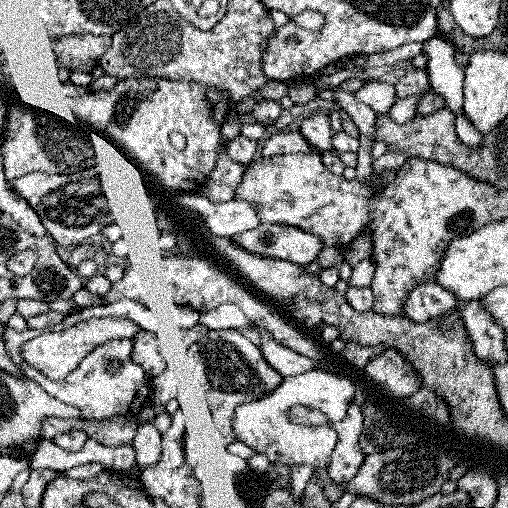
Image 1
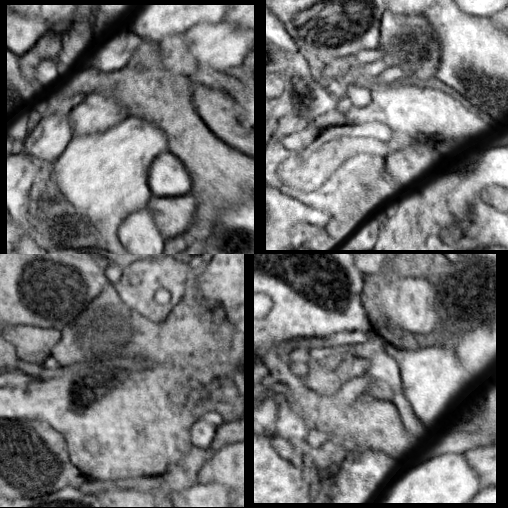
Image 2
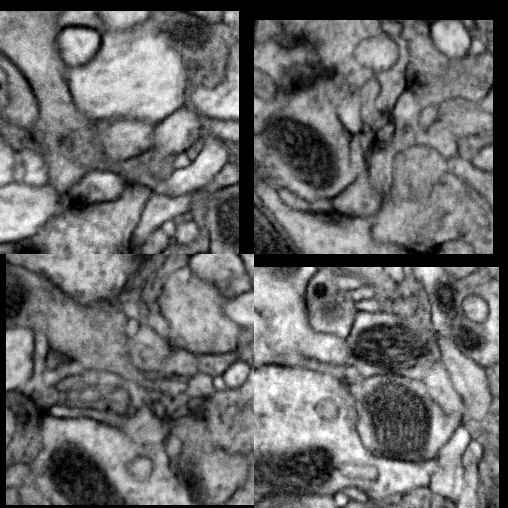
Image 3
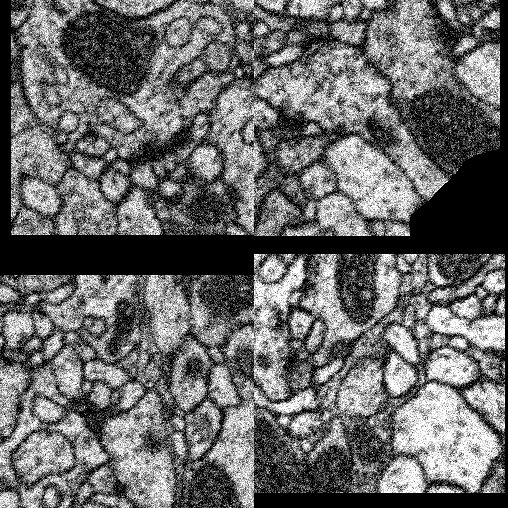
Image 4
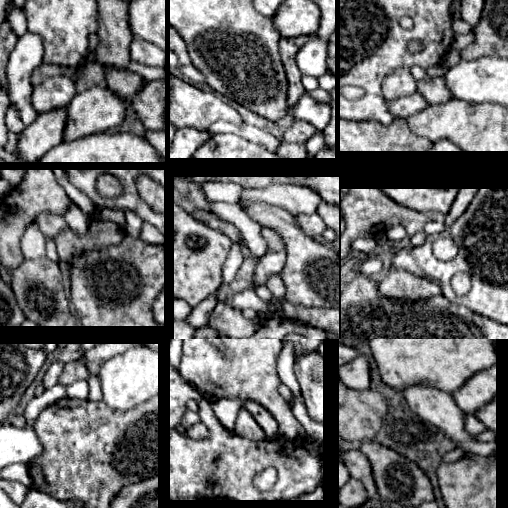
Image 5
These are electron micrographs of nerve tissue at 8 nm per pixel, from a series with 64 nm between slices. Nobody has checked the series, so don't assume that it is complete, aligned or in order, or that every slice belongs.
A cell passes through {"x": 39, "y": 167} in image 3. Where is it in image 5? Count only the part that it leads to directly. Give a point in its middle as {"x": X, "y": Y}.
{"x": 146, "y": 53}

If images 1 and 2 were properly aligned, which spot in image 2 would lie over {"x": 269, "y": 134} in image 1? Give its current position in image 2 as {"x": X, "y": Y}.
{"x": 225, "y": 420}

